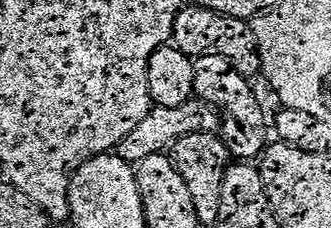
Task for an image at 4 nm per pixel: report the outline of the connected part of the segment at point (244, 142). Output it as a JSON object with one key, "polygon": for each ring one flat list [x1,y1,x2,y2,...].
{"polygon":[[204,55,194,61,194,97,209,105,210,108,218,110,220,114,220,136,225,141,226,149,229,151,231,158,242,163,250,163,261,158,268,145,268,140,266,141,268,117,266,121,265,115,262,114,262,105,258,102,258,97,254,94,254,89,250,85,253,84,247,78,240,76,236,67,232,67,232,63,228,63,228,59,218,55]]}

